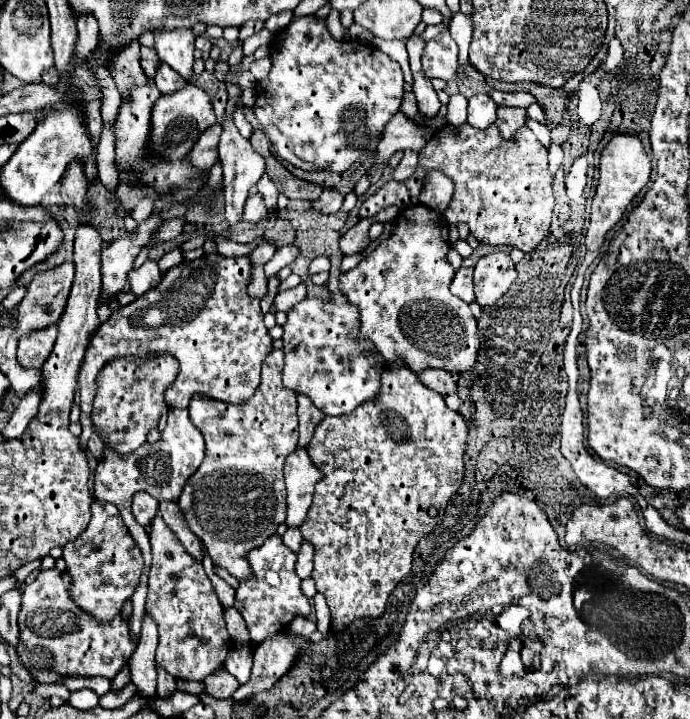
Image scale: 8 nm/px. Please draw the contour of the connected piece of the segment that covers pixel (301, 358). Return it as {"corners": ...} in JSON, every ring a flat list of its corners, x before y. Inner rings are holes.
{"corners":[[304,299,288,311,288,321,282,327,282,351,284,351,284,385,296,393,304,393,312,403,322,409,324,415,352,413,362,401,376,397,380,389,380,373,386,369,384,357,372,345,370,339,360,335,358,309,352,303,332,303,322,299]]}

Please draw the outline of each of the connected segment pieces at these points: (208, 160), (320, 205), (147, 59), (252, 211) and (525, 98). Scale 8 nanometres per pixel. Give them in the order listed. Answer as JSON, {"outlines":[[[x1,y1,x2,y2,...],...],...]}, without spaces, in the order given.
{"outlines":[[[212,125,212,127,208,127,200,135,200,139,196,141,194,149,190,151,190,159,192,159,194,167,198,167,198,169,210,169,216,163,220,133,222,133,222,127,220,125]],[[326,187,322,191,322,195,318,197,318,201,314,201,314,209,320,211,320,213,338,213,340,211,340,205,344,201,344,195,340,195,336,189,332,187]],[[142,47,142,49,140,49,140,63,142,63,144,73,152,77,154,71,156,71,156,67,158,67,158,55,154,53,154,49]],[[260,193,256,195,250,195,246,199,246,209,244,209,244,221,248,223,258,223,264,215,268,213,266,209,266,203,264,203,264,197,260,197]],[[492,91,490,97,498,103,498,105,506,105,506,107,528,107,530,103,534,103,534,97,528,93,504,93,504,91]]]}

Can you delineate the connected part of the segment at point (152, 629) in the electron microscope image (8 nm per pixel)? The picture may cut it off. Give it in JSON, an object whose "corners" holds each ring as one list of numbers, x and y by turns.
{"corners":[[148,615,142,617,142,631,140,631,140,643,130,657,130,671,132,671,132,683,136,683,138,693,144,697,156,695,156,653,158,645,158,625,150,621]]}

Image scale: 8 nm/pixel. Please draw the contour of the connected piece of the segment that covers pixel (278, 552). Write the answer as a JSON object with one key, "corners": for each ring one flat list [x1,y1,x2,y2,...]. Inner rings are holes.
{"corners":[[270,535,264,545,252,549,246,555,248,561,250,561,254,577,250,577,246,581,240,581,240,585,236,589,236,599,234,599,234,589,226,581,216,577,216,573,212,571,212,559,210,559,208,551,206,551,204,541,202,541,202,551,204,551,204,557,202,557,204,571,208,573,212,585,216,589,216,593,218,593,220,603,224,607,234,603,234,607,244,617,246,627,250,631,250,639,254,643,262,643,266,637,272,637,276,631,290,625,296,617,308,617,310,615,310,609,312,609,310,599,302,593,300,577,296,575,296,569,294,569,296,567,296,553,290,547,284,545,280,535]]}

